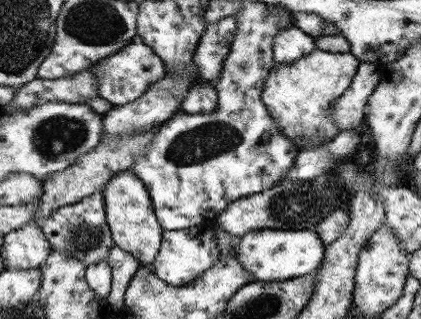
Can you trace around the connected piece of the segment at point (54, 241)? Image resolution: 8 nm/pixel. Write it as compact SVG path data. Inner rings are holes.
M93 193L75 204L55 209L49 218L39 220L38 226L44 231L52 250L60 253L65 251L73 258L85 262L86 266L105 261L109 249L115 245L111 227L108 226L107 207L104 205L104 196L101 193Z

